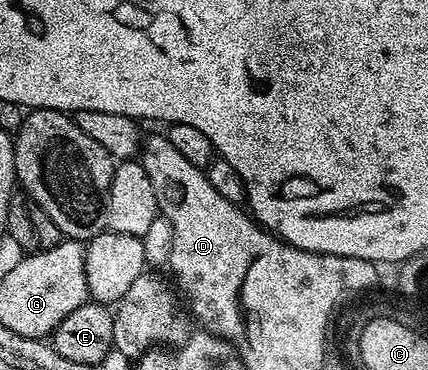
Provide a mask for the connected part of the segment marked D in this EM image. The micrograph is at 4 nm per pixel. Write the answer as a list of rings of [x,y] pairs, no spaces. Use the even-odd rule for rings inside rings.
[[[166,133],[151,134],[148,138],[146,135],[142,139],[141,161],[149,176],[149,184],[153,184],[161,214],[172,222],[173,240],[169,269],[171,268],[171,274],[175,277],[174,285],[178,293],[185,302],[187,297],[186,305],[202,329],[215,334],[218,339],[239,344],[239,310],[235,310],[235,286],[239,286],[239,278],[243,278],[243,258],[259,254],[259,232],[264,227],[260,226],[242,205],[223,199],[213,189],[213,184],[209,184],[206,173],[200,167],[189,164],[189,160],[185,160],[185,156],[181,156],[181,152],[177,152],[177,148],[169,144]]]

